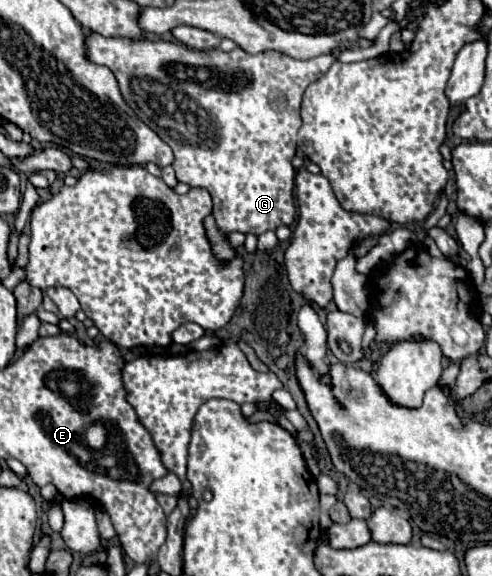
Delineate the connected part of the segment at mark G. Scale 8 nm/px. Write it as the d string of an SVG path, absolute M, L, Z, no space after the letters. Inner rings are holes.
M89 33L85 37L85 47L91 63L101 63L111 69L125 103L135 115L173 149L177 179L191 187L205 187L211 193L213 217L225 235L233 231L261 235L293 223L295 169L291 159L297 149L297 131L301 127L301 95L309 83L325 75L335 61L331 53L301 61L279 51L265 51L259 55L249 55L239 47L231 53L219 49L195 51L187 45L163 39L133 41L125 37L103 37L99 33Z

